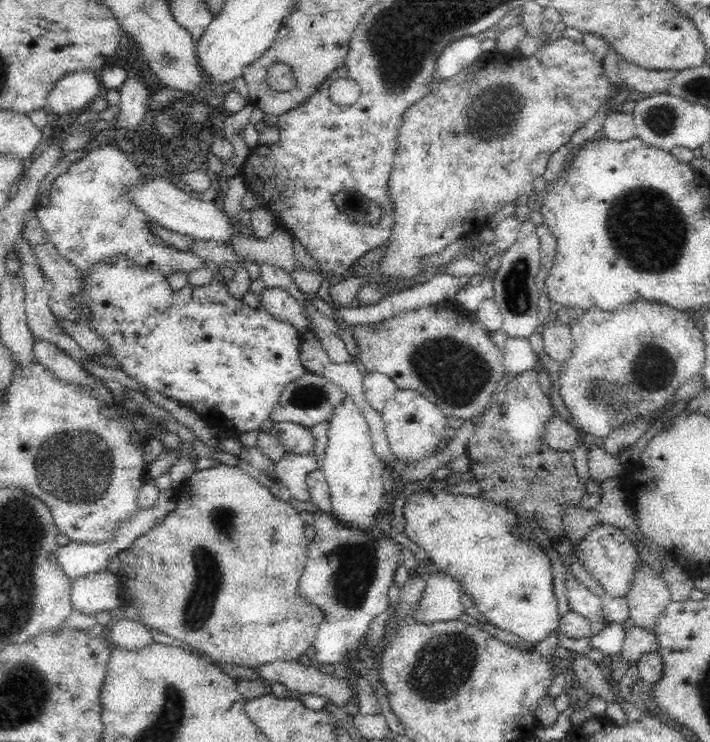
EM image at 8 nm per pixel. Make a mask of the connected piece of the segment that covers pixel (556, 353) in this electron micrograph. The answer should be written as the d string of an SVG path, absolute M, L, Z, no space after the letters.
M558 321L551 322L544 328L541 336L545 355L556 364L564 364L572 356L574 348L571 330Z

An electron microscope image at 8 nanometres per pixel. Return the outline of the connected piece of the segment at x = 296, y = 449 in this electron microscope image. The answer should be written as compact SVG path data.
M274 422L269 433L278 439L286 452L315 456L316 437L312 434L311 427L292 424L292 422Z

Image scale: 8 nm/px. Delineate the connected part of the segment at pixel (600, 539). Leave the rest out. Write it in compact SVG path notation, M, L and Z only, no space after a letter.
M599 523L594 524L590 531L583 542L576 544L574 550L578 553L580 561L588 567L592 577L604 587L607 598L622 598L631 587L631 580L637 566L644 563L638 561L638 554L634 551L631 540L628 540L616 527Z

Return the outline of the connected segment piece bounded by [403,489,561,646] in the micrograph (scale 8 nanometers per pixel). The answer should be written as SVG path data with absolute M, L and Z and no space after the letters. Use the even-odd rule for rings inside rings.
M422 489L418 495L410 495L406 500L403 516L407 538L424 551L435 564L436 570L464 583L465 592L474 600L478 612L488 618L489 624L512 632L533 646L558 630L561 617L552 593L548 557L539 544L534 545L532 541L524 541L512 535L511 530L515 527L513 512L475 496L452 495L443 490L423 493Z

